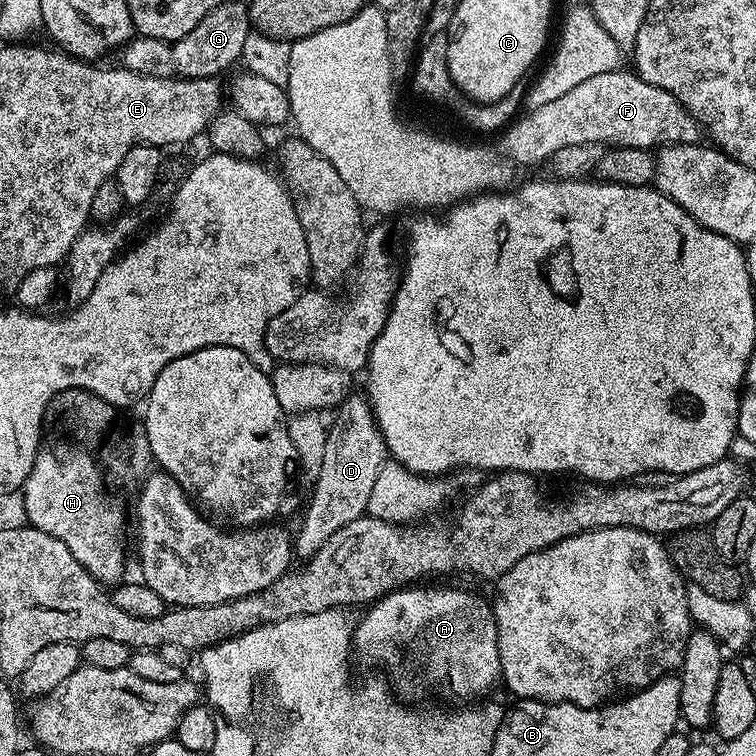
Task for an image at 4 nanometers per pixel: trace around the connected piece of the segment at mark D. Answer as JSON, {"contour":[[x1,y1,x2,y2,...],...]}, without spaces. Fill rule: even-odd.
{"contour":[[363,395,352,396,336,412,328,424,326,451,318,478,311,485,312,498,300,520,300,529,294,532,294,552,297,557,311,558,326,546,326,538,354,522,354,518,368,511,370,494,378,482,378,474,386,463,386,449,380,427,372,413,372,405]]}

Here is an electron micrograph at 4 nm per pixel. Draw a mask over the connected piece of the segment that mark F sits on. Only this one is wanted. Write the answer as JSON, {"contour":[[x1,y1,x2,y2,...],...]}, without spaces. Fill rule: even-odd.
{"contour":[[624,71,594,74,594,78,586,78,586,82,574,86,574,90,562,94,562,98,554,98,554,102,546,102,546,106,531,109,527,113,529,116,521,115,503,133,503,151,507,159,517,165,540,164,562,150,562,146,583,144,652,150,666,144,701,143,699,122,686,111,682,102,678,102,678,98,674,98,674,94,646,82,635,71]]}

